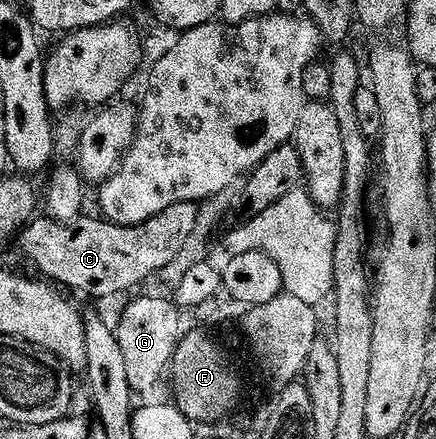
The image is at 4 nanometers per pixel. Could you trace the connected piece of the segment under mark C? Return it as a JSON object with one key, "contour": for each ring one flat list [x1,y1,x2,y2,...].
{"contour":[[183,202,166,208,166,212,158,212,150,220,137,226,115,226,103,217,88,218,81,216,74,222,55,222,47,216,37,216,20,231,20,254,49,283,57,287,69,286,80,294,89,294,92,298,112,298,115,294,124,294,135,286,143,284,147,278,159,275,167,268,191,238,195,228,197,203]]}

